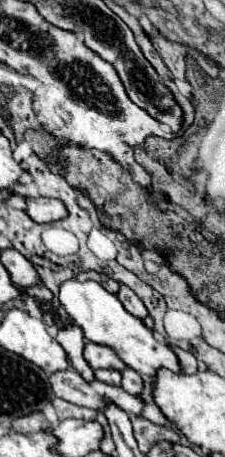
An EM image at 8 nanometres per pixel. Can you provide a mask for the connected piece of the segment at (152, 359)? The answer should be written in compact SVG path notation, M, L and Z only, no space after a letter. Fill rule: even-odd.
M69 279L59 289L59 301L67 317L79 327L83 327L83 333L89 341L99 345L109 345L121 357L121 361L125 361L125 365L135 369L139 375L155 377L157 371L163 367L173 373L181 373L181 363L175 351L167 343L157 341L153 331L149 331L139 317L127 313L127 309L117 299L117 295L105 291L99 283L95 281L81 283L77 279Z

